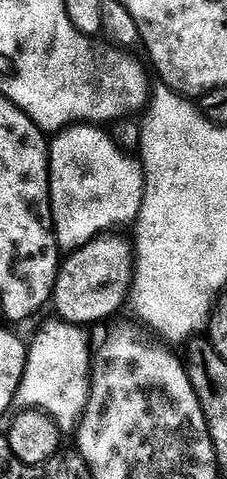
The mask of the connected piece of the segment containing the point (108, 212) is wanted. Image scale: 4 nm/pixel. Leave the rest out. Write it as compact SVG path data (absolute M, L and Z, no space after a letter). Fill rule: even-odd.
M95 125L63 129L50 140L51 226L64 252L72 253L99 235L134 224L143 204L143 164L119 152L119 147Z

